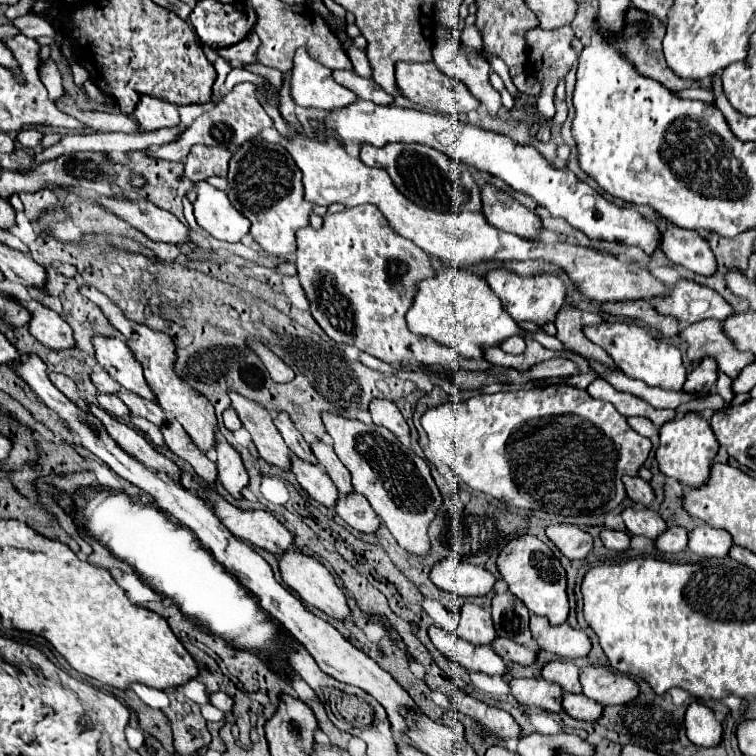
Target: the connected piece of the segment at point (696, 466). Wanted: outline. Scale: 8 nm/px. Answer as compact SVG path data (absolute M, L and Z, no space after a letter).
M689 412L685 416L681 416L679 420L667 422L661 426L659 438L661 438L661 442L657 448L657 464L659 464L659 470L667 478L673 478L689 488L699 488L699 486L707 484L713 458L717 456L717 450L719 450L719 442L715 438L709 422L703 416Z

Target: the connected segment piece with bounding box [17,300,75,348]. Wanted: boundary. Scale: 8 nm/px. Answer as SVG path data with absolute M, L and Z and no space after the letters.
M17 300L17 302L31 312L29 332L35 340L39 340L47 348L73 348L75 344L73 330L57 312L41 306L35 300L29 302Z

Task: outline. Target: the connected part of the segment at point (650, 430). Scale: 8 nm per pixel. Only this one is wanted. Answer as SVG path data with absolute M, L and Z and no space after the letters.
M631 416L631 418L627 418L627 420L629 420L629 426L631 426L635 432L639 432L639 434L643 434L643 436L647 436L647 438L653 436L653 434L657 434L653 422L647 420L647 418L643 418L643 416Z

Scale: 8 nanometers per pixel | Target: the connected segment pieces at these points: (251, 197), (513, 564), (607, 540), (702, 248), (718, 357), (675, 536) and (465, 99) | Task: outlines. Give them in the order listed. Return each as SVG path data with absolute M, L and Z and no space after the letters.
M259 136L239 146L229 162L227 196L231 204L251 222L251 236L263 252L273 256L291 256L297 250L295 232L309 226L313 204L303 198L301 172L295 168L291 154L279 146L261 140Z
M521 536L513 540L513 544L507 544L499 558L497 558L497 568L503 576L503 580L509 586L509 592L515 594L531 614L545 616L553 626L565 624L569 616L569 600L567 600L567 578L565 570L555 558L555 554L549 550L545 542L541 542L535 536Z
M603 530L601 532L601 540L607 548L615 550L615 552L625 552L631 548L631 538L625 532L617 532L617 530Z
M669 224L661 236L661 250L673 264L679 264L695 274L709 276L717 268L707 240L695 230L683 230L675 224Z
M705 324L705 336L691 336L691 326L687 326L679 332L679 338L687 344L687 358L693 364L699 364L709 356L729 378L735 378L741 368L751 364L755 358L751 352L737 352L727 336L723 336L721 324Z
M681 526L667 528L667 532L663 536L659 536L659 540L655 542L655 546L661 552L671 552L671 554L683 552L687 548L687 544L689 544L689 532Z
M399 62L395 66L395 80L399 92L405 98L435 112L471 112L479 106L479 102L473 98L463 82L451 80L447 74L439 72L433 62Z

